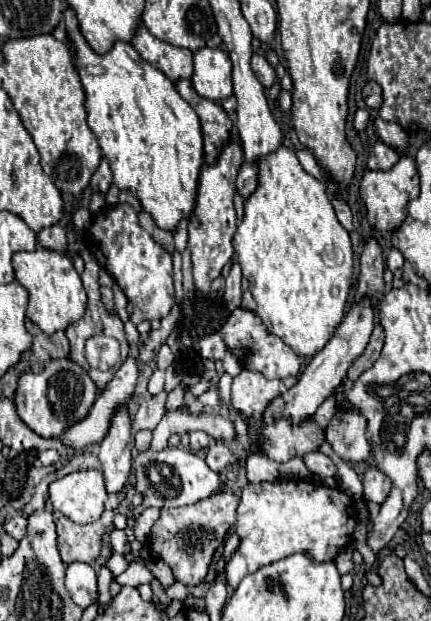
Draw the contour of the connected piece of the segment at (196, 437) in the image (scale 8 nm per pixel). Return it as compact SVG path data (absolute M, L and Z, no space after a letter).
M193 431L191 433L191 449L195 453L205 451L207 445L209 445L209 435L205 435L205 431Z

